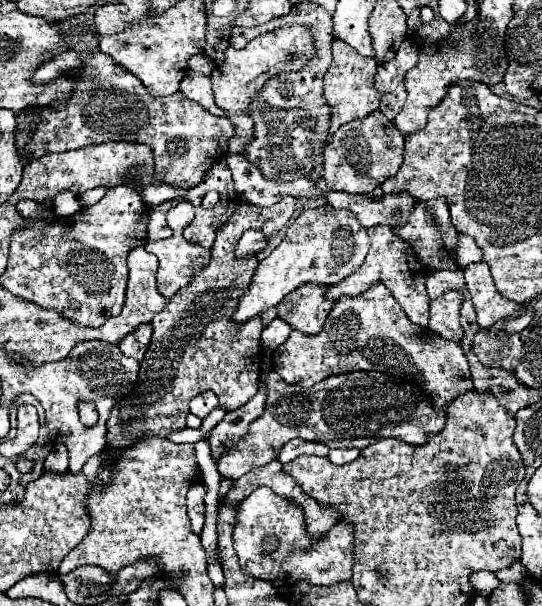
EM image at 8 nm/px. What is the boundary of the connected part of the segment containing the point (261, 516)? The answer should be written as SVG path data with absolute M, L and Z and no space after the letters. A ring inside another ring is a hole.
M258 487L240 505L234 527L234 551L240 557L242 571L250 577L264 581L282 579L288 585L296 581L306 581L310 585L330 587L340 581L350 581L352 577L354 531L352 525L338 521L330 529L330 533L326 533L324 539L314 539L306 533L306 523L302 517L302 509L298 509L298 505L290 505L286 499L282 499L268 487ZM270 535L278 537L280 547L278 551L266 555L260 549L260 545Z

